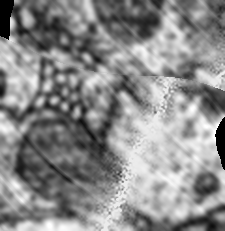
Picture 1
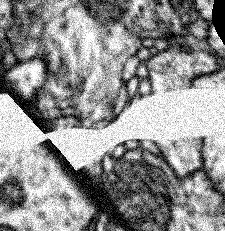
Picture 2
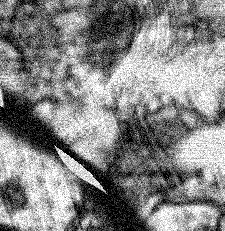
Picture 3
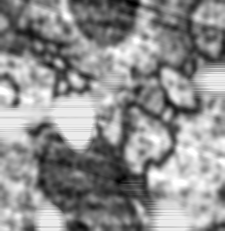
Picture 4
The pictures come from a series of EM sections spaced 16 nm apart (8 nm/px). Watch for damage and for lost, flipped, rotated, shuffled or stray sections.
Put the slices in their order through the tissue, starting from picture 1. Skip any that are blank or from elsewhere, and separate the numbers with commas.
1, 4, 2, 3

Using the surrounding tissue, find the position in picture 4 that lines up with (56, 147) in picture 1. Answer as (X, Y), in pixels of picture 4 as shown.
(76, 161)

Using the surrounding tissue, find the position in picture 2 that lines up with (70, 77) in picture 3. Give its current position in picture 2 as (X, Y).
(66, 26)

